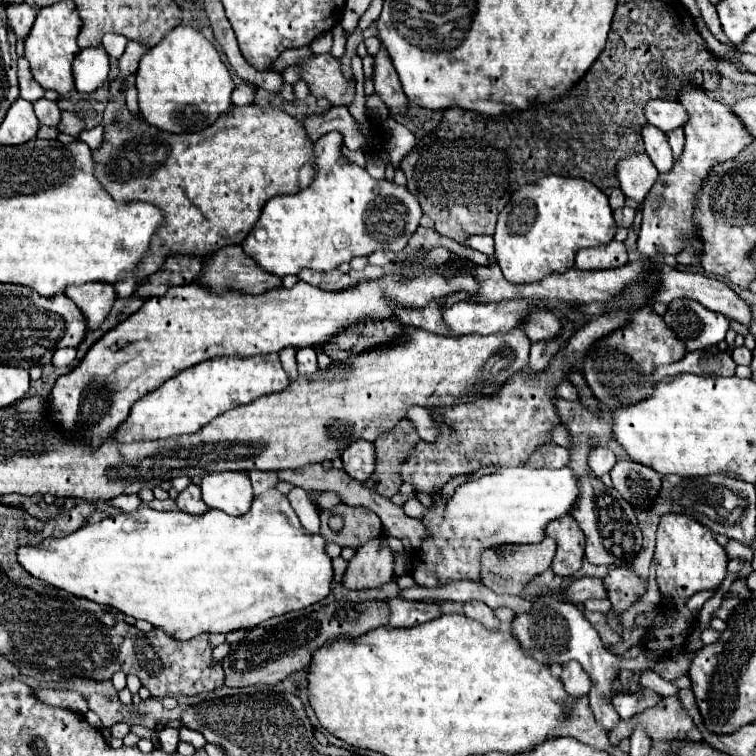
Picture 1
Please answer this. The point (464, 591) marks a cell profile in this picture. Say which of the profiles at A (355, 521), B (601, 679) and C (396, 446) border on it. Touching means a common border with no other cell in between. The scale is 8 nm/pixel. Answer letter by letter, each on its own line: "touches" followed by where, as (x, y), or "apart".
A: apart
B: touches (527, 611)
C: apart

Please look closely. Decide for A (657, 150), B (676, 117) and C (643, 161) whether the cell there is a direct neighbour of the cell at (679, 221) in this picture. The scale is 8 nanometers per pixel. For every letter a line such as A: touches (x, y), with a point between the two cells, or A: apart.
A: touches (668, 169)
B: touches (685, 111)
C: touches (650, 189)

